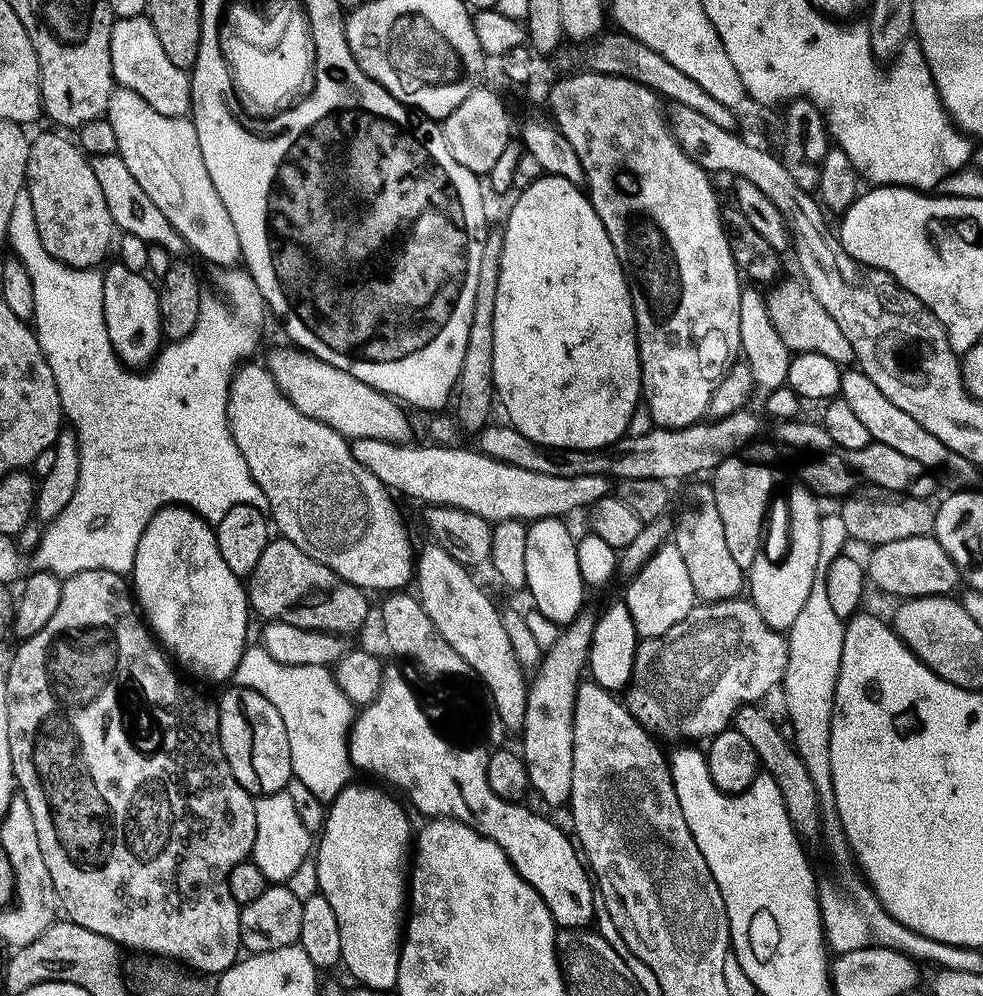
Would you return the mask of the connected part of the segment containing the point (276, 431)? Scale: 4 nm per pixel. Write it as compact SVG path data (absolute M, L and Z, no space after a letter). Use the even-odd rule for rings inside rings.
M241 363L232 378L232 385L228 391L228 425L242 458L246 458L246 466L254 482L262 490L262 494L266 494L266 502L272 511L270 520L275 531L277 528L280 531L277 533L283 539L294 542L298 550L310 554L310 558L322 562L322 566L330 566L334 574L338 574L354 586L365 590L403 589L407 585L404 583L407 580L409 583L414 576L414 548L412 552L408 532L400 521L400 512L396 509L395 502L391 500L393 497L389 489L385 488L382 482L378 482L378 478L374 478L374 474L370 474L366 466L358 466L357 453L353 452L352 445L345 436L314 418L306 418L306 414L302 414L302 410L294 407L284 397L282 390L278 390L267 367L263 363L252 363ZM356 498L360 504L366 506L366 516L370 520L368 530L358 544L356 544L354 518L356 518L356 508L360 508L360 504L356 506Z

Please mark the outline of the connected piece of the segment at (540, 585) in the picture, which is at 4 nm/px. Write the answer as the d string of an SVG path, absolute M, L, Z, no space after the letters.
M561 517L538 519L531 521L527 530L525 565L526 565L526 590L532 594L537 610L548 620L567 626L572 623L583 611L584 592L586 585L578 570L578 558L575 537L571 536L567 524Z

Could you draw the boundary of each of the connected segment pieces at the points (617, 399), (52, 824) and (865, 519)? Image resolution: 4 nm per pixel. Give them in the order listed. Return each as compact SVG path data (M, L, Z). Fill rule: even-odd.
M545 174L538 178L538 182L534 182L534 186L523 189L517 196L520 197L513 202L508 221L502 224L504 242L493 314L493 386L495 399L508 415L507 423L526 434L526 438L535 444L546 448L577 448L583 452L595 452L597 448L604 448L625 433L629 436L646 434L654 425L647 404L641 402L640 351L636 348L636 319L632 299L624 271L614 254L610 234L606 234L606 226L602 226L602 218L598 218L587 195L566 178Z
M82 570L78 574L67 577L61 583L61 597L58 608L51 615L49 622L36 634L28 639L21 639L16 645L16 653L6 669L6 718L10 734L10 762L15 787L19 795L26 797L26 806L30 806L30 814L34 817L34 830L38 830L38 846L42 849L42 858L46 858L46 870L50 870L52 885L63 915L78 926L86 926L86 930L94 930L94 934L102 934L110 938L118 946L130 950L132 938L142 940L142 922L144 922L144 902L156 900L162 890L156 886L162 876L166 882L168 866L160 866L160 858L166 852L174 852L174 858L184 856L184 848L188 852L188 956L183 961L187 967L197 968L200 972L209 972L212 978L219 977L232 964L241 959L242 945L240 942L240 910L234 898L228 892L228 875L232 867L247 861L252 855L255 844L255 804L254 796L247 792L231 773L226 755L222 752L219 742L219 710L215 703L204 704L200 696L192 688L187 688L176 677L177 669L173 661L166 655L155 636L152 635L145 617L138 611L138 605L130 591L130 584L119 572L110 570ZM132 906L140 908L142 918L138 926L132 922L136 914L130 912Z
M864 486L861 492L853 491L848 501L838 508L840 517L846 522L846 530L853 541L861 540L867 546L898 542L898 538L918 538L933 535L936 508L927 499L892 492L890 489Z

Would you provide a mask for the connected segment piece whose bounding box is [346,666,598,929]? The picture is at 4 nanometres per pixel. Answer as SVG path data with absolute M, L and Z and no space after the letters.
M396 668L383 669L381 688L352 721L352 727L346 737L348 759L353 769L369 772L372 776L385 776L392 784L397 784L408 795L407 803L417 808L427 818L447 818L457 820L473 828L478 834L490 838L503 850L514 870L531 888L539 894L542 902L550 910L552 920L560 928L587 929L593 923L598 912L598 900L594 895L594 880L578 851L577 845L570 839L569 833L551 824L544 816L523 808L524 804L503 800L494 794L487 782L487 762L489 753L483 747L459 751L445 744L445 739L434 734L434 726L428 719L428 713L422 704L416 701L410 685Z

